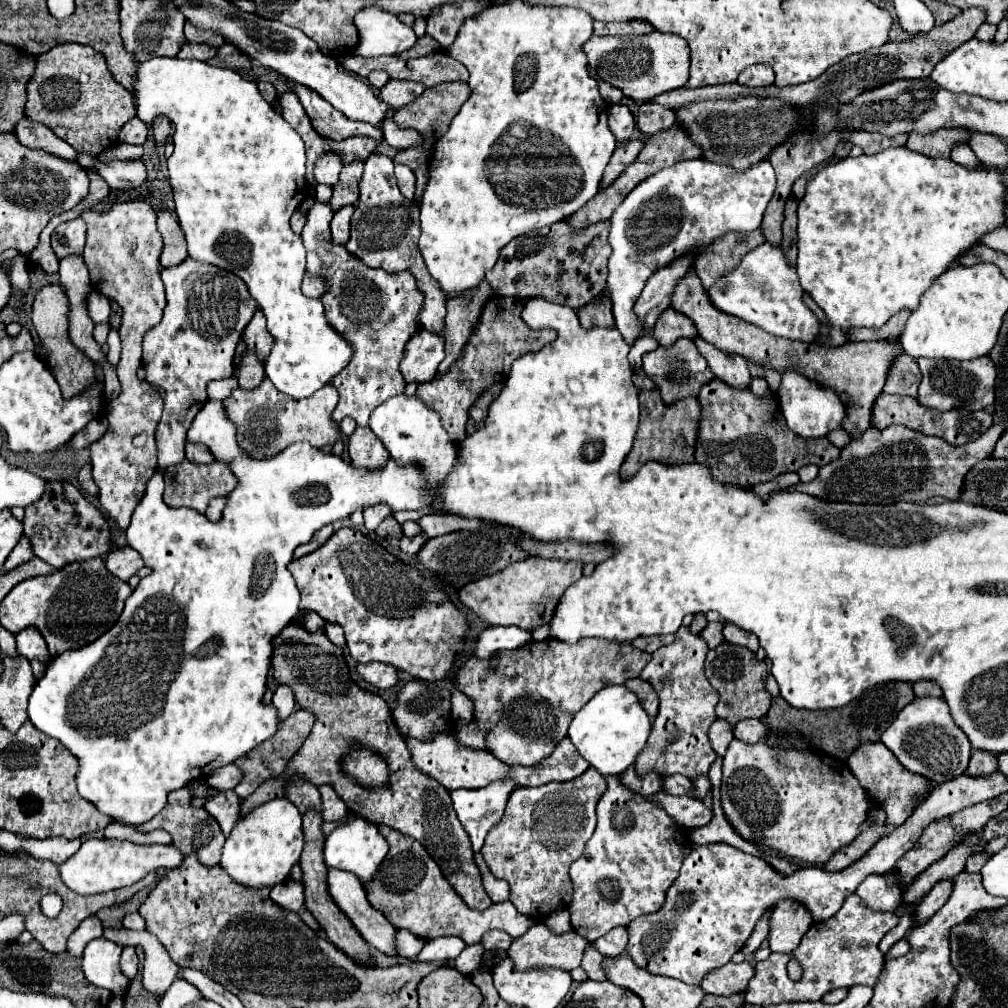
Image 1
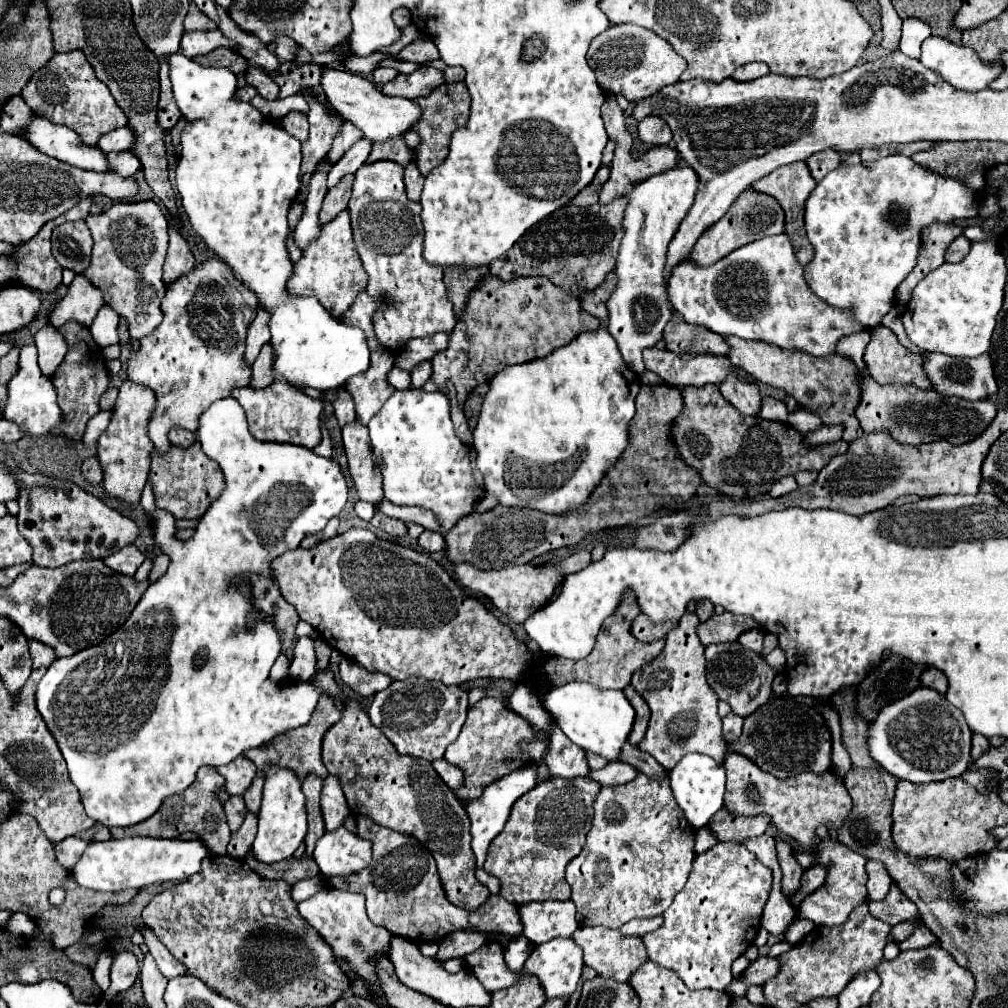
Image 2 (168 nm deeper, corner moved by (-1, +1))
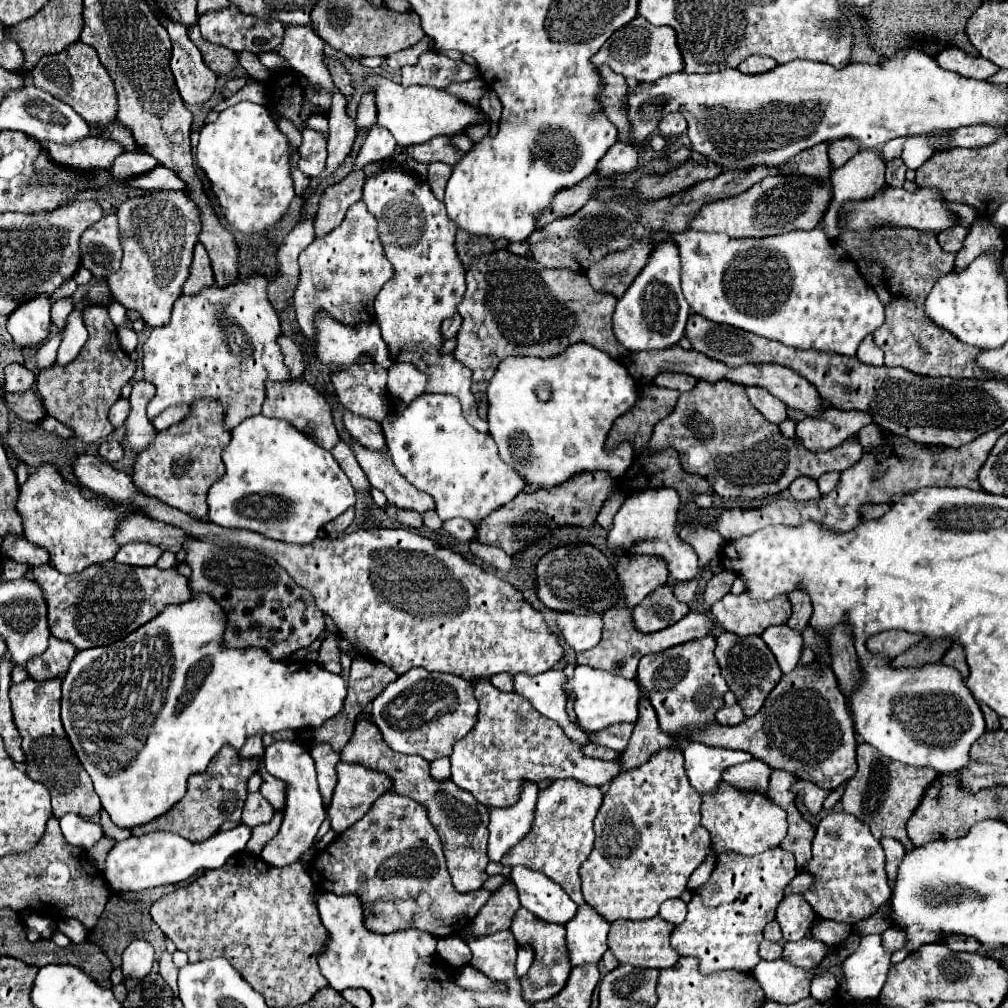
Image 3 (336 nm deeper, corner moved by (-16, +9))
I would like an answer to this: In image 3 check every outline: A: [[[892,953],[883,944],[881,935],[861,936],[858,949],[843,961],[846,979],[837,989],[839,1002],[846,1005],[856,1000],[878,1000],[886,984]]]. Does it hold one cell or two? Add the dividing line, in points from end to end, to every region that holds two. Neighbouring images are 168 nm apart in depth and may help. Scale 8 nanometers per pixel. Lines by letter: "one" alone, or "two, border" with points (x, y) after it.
A: one

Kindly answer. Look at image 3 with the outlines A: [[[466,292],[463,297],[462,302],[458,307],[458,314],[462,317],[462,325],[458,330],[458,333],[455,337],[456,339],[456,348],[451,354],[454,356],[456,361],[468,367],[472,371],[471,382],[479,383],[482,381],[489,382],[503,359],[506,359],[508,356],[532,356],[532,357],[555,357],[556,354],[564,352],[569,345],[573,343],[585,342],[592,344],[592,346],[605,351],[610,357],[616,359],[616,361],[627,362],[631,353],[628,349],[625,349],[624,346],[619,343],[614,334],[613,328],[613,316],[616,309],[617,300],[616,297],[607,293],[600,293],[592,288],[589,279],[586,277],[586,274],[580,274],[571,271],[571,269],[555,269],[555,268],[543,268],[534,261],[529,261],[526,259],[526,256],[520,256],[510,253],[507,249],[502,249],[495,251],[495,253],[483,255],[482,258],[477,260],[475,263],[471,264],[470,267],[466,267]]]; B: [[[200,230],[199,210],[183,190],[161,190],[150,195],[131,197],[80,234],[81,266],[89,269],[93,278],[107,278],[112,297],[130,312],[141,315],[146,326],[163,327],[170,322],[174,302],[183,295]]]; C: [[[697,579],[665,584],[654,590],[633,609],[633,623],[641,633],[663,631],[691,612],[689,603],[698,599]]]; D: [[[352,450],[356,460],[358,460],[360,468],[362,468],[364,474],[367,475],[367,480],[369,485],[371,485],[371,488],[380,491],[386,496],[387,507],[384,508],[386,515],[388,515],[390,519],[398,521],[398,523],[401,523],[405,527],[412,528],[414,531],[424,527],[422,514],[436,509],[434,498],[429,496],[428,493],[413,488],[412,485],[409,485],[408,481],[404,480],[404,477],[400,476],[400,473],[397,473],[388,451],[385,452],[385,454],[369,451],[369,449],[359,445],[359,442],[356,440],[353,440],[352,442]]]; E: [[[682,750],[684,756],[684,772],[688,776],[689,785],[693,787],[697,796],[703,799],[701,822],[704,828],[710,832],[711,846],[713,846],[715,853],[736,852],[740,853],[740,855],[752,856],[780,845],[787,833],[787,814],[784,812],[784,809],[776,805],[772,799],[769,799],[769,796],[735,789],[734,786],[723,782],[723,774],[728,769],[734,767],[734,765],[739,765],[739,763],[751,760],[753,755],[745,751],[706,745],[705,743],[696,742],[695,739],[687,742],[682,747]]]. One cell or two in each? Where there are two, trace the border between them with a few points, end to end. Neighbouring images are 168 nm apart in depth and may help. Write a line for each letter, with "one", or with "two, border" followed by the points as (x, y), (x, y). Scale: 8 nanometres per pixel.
A: one
B: two, border (113, 212), (118, 225), (120, 265), (114, 272), (110, 272), (107, 278)
C: two, border (671, 583), (670, 585), (676, 597), (681, 602), (687, 604)
D: two, border (387, 504), (390, 503), (400, 508), (415, 510), (421, 514)
E: two, border (723, 783), (714, 795), (708, 795), (703, 799)

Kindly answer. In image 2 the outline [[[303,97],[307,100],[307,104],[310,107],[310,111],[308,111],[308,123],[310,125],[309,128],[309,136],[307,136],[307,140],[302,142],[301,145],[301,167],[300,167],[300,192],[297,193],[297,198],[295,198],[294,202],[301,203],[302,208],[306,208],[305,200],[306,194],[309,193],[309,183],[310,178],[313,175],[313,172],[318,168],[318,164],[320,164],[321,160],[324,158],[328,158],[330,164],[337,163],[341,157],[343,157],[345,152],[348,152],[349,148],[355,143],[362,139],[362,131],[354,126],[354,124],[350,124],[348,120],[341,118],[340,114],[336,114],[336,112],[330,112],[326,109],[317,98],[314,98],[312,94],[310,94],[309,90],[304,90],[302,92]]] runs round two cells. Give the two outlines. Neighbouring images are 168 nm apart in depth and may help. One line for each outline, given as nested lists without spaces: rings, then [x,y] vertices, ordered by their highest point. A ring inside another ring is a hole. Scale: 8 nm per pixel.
[[[309,90],[302,92],[310,107],[308,111],[309,136],[301,145],[300,192],[294,202],[301,203],[306,208],[306,194],[309,193],[309,183],[313,172],[321,160],[328,156],[333,139],[340,132],[343,118],[336,112],[330,112]]]
[[[343,118],[340,132],[333,139],[333,144],[328,152],[328,160],[330,164],[337,163],[349,148],[362,139],[362,131],[350,124],[348,120]]]

